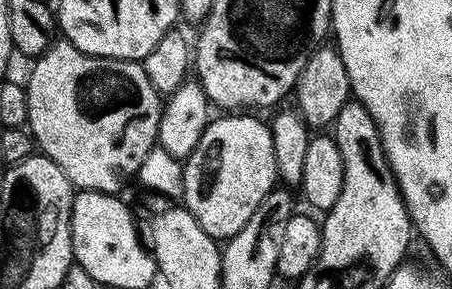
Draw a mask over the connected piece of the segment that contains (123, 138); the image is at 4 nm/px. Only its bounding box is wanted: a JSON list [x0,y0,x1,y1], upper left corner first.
[25,42,164,195]

